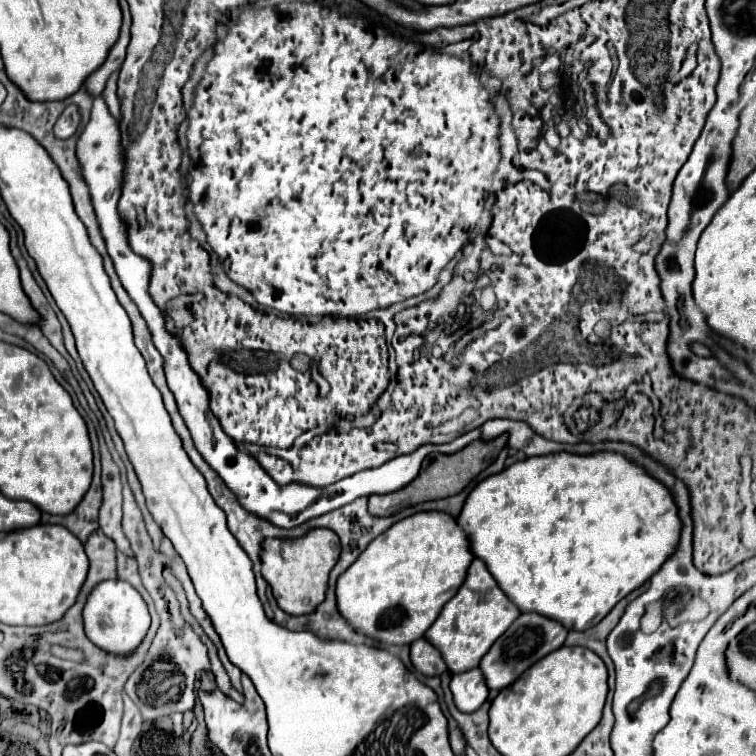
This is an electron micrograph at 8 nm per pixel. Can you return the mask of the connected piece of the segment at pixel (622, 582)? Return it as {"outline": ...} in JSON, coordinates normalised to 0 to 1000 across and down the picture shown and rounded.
{"outline":[[[792,597],[784,602],[761,602],[761,599],[729,599],[729,602],[713,602],[713,604],[697,604],[692,610],[684,610],[665,620],[663,626],[647,628],[631,644],[620,652],[612,676],[607,681],[607,694],[618,702],[623,729],[628,737],[639,739],[649,755],[649,761],[657,766],[660,776],[668,782],[668,787],[694,811],[694,808],[708,808],[713,813],[721,813],[726,819],[734,819],[745,824],[747,832],[755,835],[774,835],[782,827],[790,827],[824,790],[829,790],[837,779],[848,776],[856,766],[864,763],[874,753],[874,747],[893,731],[901,710],[901,689],[898,689],[898,673],[890,663],[888,649],[861,631],[848,615],[837,612],[821,599],[808,599],[808,597]]]}

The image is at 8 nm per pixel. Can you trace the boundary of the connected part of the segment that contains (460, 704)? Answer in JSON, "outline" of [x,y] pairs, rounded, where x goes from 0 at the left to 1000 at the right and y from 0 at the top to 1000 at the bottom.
{"outline":[[[634,882],[620,885],[618,890],[599,893],[594,909],[597,909],[604,938],[612,943],[626,943],[628,938],[634,938],[634,933],[639,933],[647,919],[642,896]]]}

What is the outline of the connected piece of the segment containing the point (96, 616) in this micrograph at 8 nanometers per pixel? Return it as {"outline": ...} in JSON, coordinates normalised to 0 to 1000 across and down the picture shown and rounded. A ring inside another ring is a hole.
{"outline":[[[152,766],[152,769],[136,769],[120,782],[110,806],[110,821],[112,821],[112,837],[123,853],[147,866],[171,869],[192,845],[194,832],[200,827],[200,813],[194,808],[194,798],[189,795],[189,790],[165,769]]]}

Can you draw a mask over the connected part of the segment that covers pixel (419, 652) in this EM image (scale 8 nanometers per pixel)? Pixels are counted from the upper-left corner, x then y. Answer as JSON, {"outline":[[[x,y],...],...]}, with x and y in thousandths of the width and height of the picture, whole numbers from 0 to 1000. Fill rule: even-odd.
{"outline":[[[562,843],[544,851],[544,874],[552,882],[552,888],[557,888],[560,893],[567,893],[567,896],[583,893],[586,888],[591,888],[591,880],[589,880],[583,864]]]}

